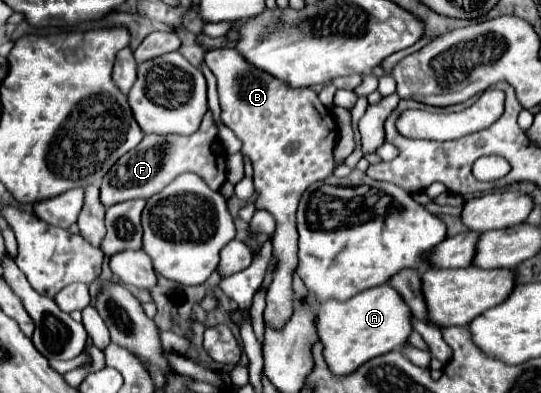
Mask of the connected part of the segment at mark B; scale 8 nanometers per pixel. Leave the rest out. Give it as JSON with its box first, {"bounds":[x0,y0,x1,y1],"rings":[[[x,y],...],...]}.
{"bounds":[205,48,335,328],"rings":[[[231,48],[227,50],[211,50],[205,54],[205,62],[217,76],[219,88],[219,104],[221,104],[221,122],[233,130],[233,134],[241,140],[241,152],[247,154],[253,162],[253,180],[257,192],[257,208],[267,208],[275,220],[277,230],[273,234],[273,254],[277,258],[277,268],[273,282],[267,292],[267,308],[265,322],[281,328],[291,312],[293,312],[293,288],[291,288],[291,272],[297,266],[297,222],[295,212],[303,192],[317,180],[333,174],[333,146],[335,146],[335,120],[333,114],[319,102],[317,92],[311,88],[291,88],[279,78],[273,78],[269,72],[253,66],[241,52]]]}

